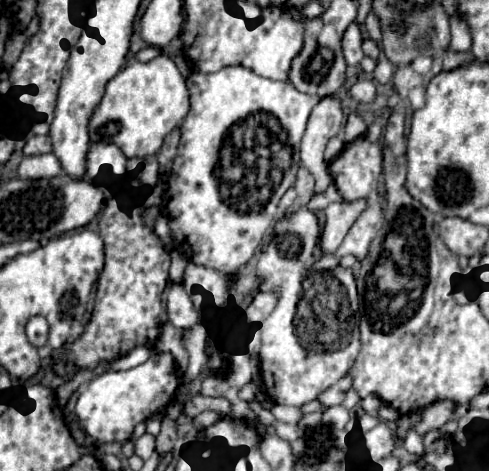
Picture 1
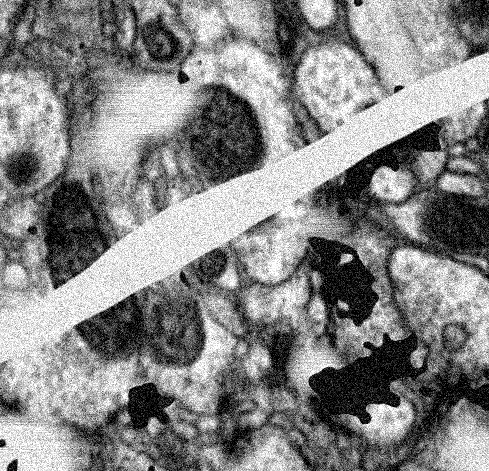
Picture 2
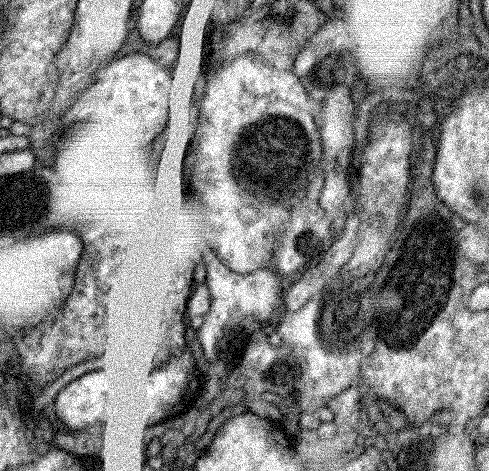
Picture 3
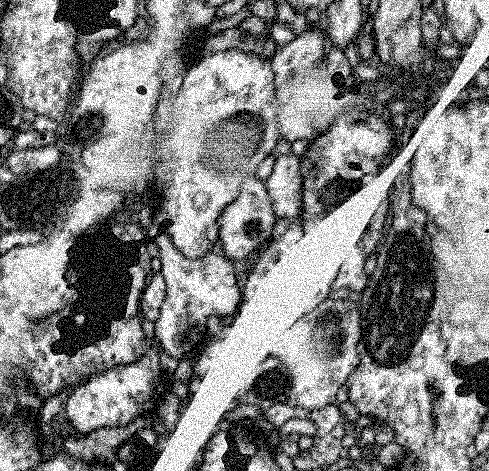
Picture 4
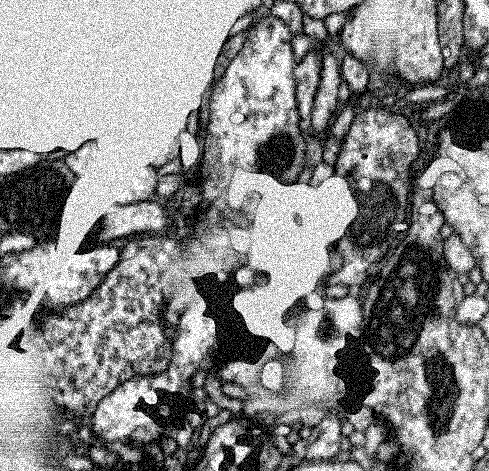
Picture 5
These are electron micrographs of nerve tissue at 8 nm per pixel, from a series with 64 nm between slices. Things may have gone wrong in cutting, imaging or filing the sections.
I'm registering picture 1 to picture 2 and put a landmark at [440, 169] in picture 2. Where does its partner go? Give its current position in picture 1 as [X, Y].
[57, 151]

